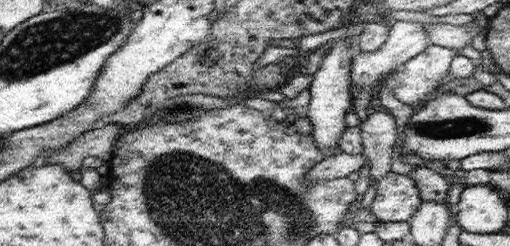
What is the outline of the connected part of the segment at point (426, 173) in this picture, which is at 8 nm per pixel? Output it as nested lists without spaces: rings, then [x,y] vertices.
[[[417,166],[409,177],[414,179],[422,201],[447,201],[451,180],[433,169]]]

